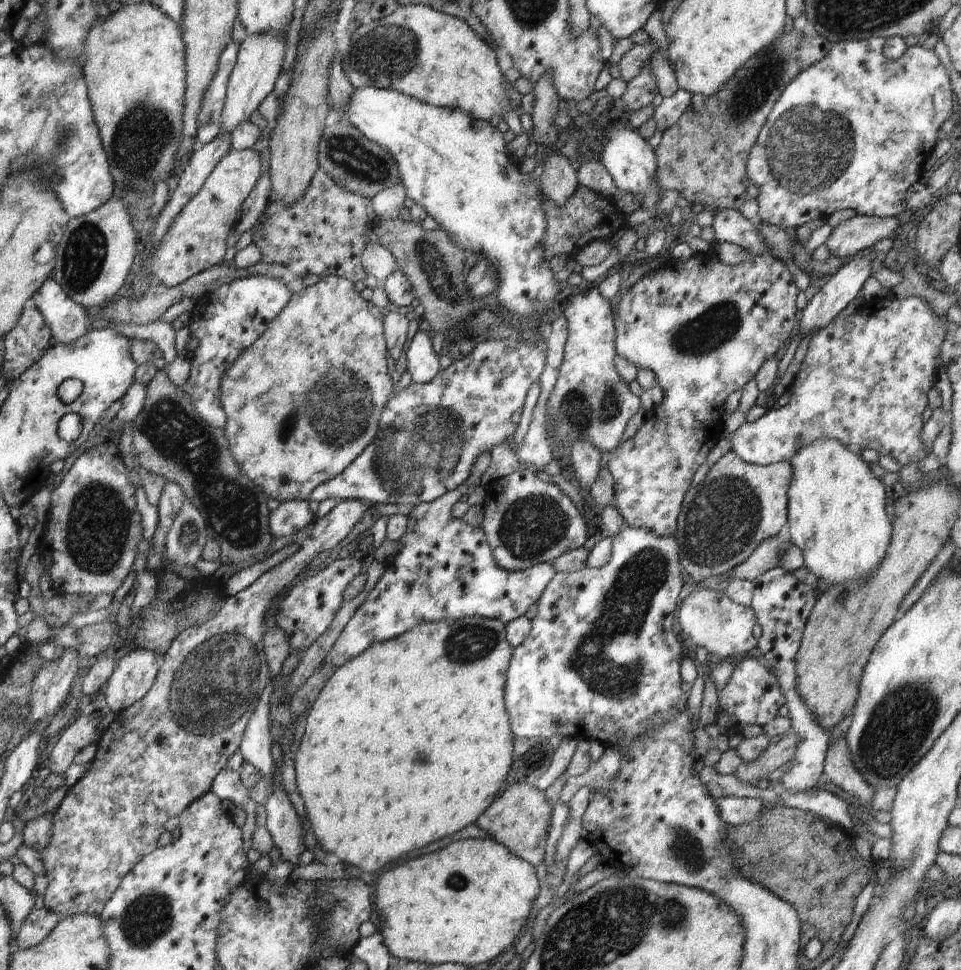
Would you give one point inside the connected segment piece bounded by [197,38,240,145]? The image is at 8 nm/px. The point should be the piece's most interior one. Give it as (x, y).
(209, 122)

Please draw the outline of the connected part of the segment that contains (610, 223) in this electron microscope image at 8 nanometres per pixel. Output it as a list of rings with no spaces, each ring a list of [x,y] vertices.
[[[579,187],[568,198],[563,207],[559,207],[552,199],[543,200],[546,219],[546,230],[543,246],[546,248],[546,260],[554,256],[572,259],[582,247],[588,244],[608,241],[620,228],[627,227],[627,219],[613,204],[611,198],[603,197],[588,187]]]

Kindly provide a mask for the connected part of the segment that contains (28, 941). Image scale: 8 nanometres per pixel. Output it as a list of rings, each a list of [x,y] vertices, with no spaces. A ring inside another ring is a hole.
[[[32,909],[24,919],[20,930],[16,934],[16,944],[20,949],[31,949],[41,943],[61,918],[50,909]]]

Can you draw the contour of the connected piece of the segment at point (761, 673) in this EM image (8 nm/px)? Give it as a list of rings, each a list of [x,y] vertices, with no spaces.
[[[755,657],[739,658],[727,684],[717,692],[719,714],[726,712],[732,724],[731,730],[741,732],[745,726],[767,725],[776,718],[776,713],[785,704],[779,682],[772,670],[766,668]]]

